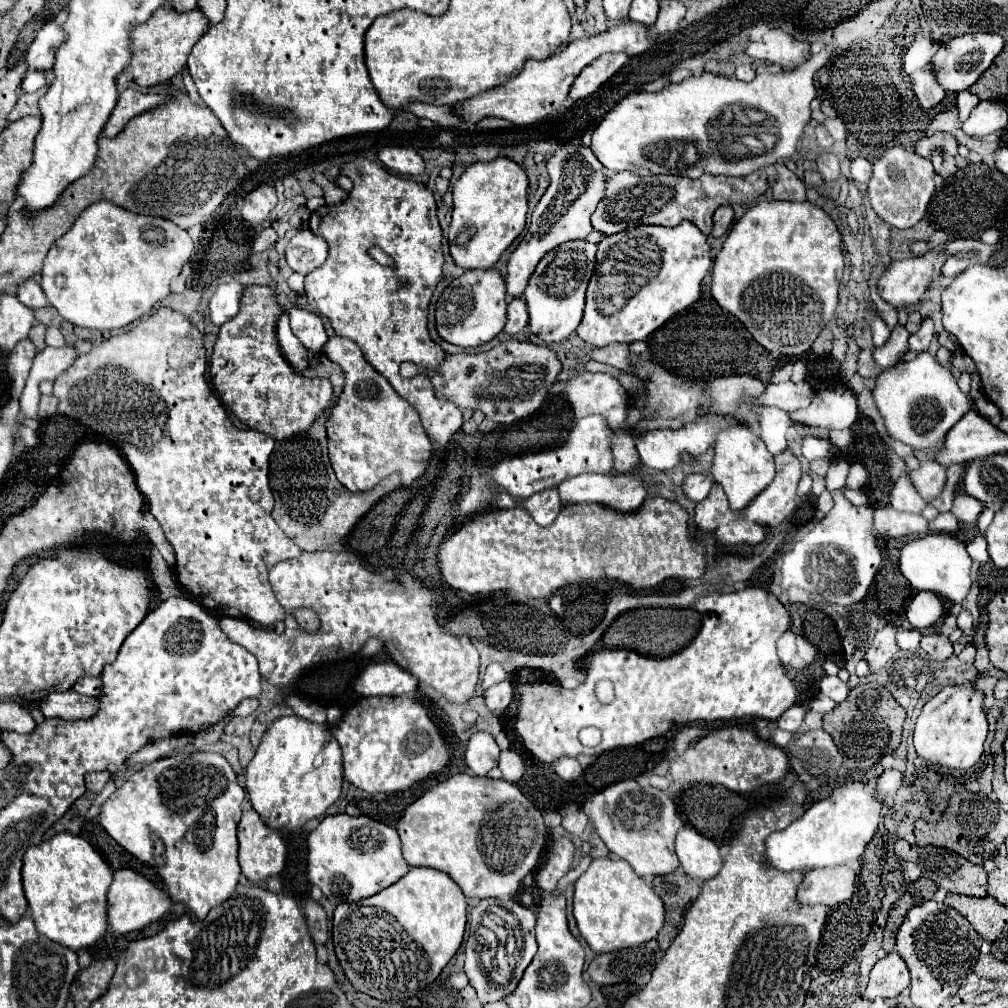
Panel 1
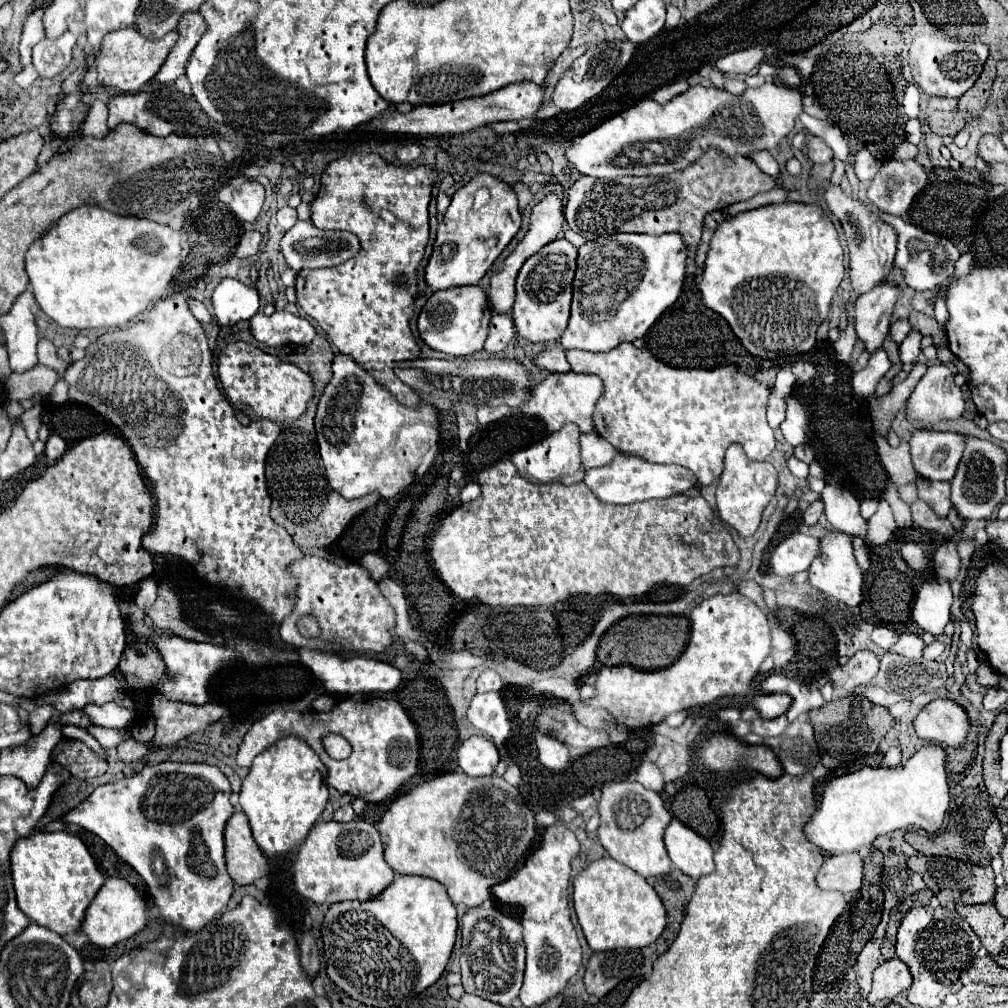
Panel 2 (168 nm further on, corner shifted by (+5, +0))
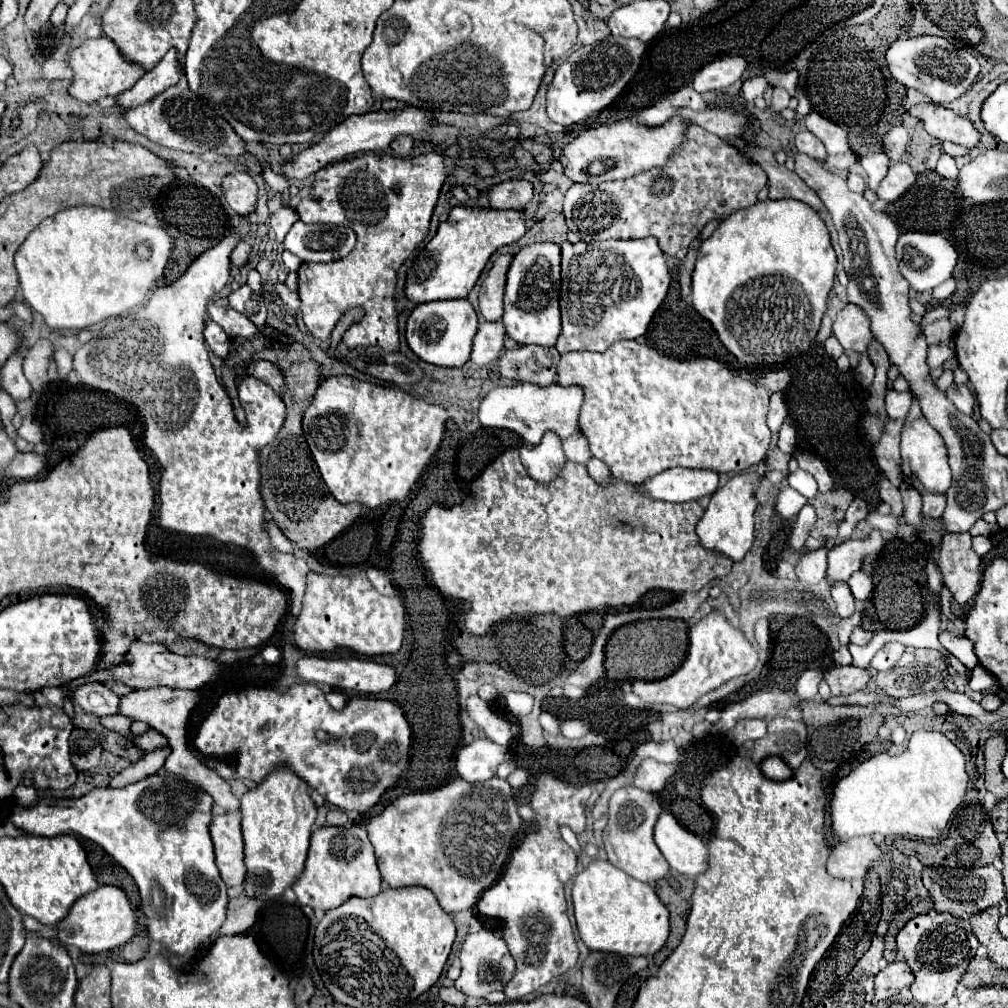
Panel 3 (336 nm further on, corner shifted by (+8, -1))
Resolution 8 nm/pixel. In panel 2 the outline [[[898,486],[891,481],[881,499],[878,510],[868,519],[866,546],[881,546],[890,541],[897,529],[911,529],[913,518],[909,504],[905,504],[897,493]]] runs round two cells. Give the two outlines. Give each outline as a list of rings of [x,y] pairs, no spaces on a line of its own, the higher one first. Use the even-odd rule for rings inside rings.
[[[891,481],[888,489],[883,495],[883,499],[888,502],[888,505],[893,510],[894,520],[896,520],[899,529],[911,529],[913,526],[913,518],[911,516],[911,508],[909,504],[905,504],[900,499],[897,493],[898,486]]]
[[[881,499],[876,514],[867,521],[868,527],[864,543],[868,548],[886,544],[898,529],[893,510],[885,499]]]

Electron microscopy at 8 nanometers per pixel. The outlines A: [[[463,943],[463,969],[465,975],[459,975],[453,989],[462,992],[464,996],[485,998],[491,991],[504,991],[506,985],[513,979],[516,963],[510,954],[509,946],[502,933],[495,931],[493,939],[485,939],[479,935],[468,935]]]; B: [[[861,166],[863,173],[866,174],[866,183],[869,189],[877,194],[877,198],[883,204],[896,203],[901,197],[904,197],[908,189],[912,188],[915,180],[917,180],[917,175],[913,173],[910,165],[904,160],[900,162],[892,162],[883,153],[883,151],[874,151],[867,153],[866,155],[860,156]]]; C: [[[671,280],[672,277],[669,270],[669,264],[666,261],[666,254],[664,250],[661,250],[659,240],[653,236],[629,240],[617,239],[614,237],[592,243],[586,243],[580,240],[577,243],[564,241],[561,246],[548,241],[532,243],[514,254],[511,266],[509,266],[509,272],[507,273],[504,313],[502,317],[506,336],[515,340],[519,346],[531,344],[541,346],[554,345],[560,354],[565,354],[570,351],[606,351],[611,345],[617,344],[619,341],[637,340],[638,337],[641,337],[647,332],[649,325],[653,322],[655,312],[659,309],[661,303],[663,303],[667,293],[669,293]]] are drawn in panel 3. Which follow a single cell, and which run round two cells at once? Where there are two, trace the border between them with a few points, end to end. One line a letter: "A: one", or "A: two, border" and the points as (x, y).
A: one
B: two, border (892, 163), (878, 183), (876, 192)
C: two, border (561, 246), (559, 295), (561, 328), (555, 345)

